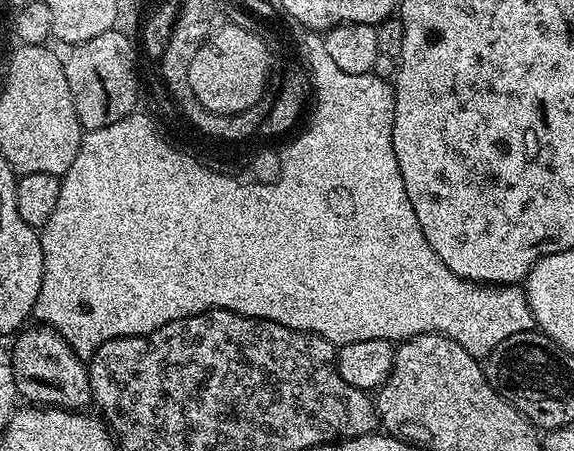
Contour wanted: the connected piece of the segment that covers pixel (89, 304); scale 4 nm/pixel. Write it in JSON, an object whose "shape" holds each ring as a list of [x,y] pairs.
{"shape":[[[305,32],[305,33],[302,33],[302,35],[303,35],[303,36],[302,36],[302,38],[301,38],[301,39],[299,39],[299,40],[298,40],[298,42],[297,42],[297,50],[298,50],[298,52],[299,52],[299,53],[301,53],[301,54],[302,54],[302,56],[303,56],[303,57],[305,57],[305,63],[303,63],[303,66],[304,66],[304,69],[305,69],[305,70],[306,70],[306,71],[307,71],[307,73],[308,73],[308,75],[309,75],[309,77],[310,77],[310,79],[311,79],[311,90],[312,90],[312,93],[313,93],[313,94],[314,94],[314,95],[315,95],[315,102],[316,102],[316,98],[317,98],[317,107],[315,107],[315,108],[314,108],[314,110],[313,110],[313,115],[311,115],[311,114],[312,114],[312,110],[311,110],[311,113],[310,113],[310,114],[309,114],[309,115],[308,115],[308,118],[309,118],[309,117],[310,117],[310,118],[309,118],[309,127],[307,127],[307,128],[306,128],[306,130],[305,130],[305,131],[303,131],[303,132],[302,132],[302,134],[301,134],[301,135],[299,135],[299,136],[298,136],[298,138],[297,138],[297,139],[295,139],[295,140],[294,140],[294,142],[293,142],[293,143],[291,143],[291,144],[290,144],[290,146],[289,146],[289,147],[287,147],[287,148],[286,148],[286,150],[285,150],[285,151],[283,151],[283,152],[282,152],[282,154],[281,154],[281,171],[279,171],[279,172],[278,172],[278,174],[277,174],[277,179],[275,179],[275,180],[274,180],[274,182],[263,182],[263,180],[257,180],[257,181],[256,181],[256,182],[255,182],[255,184],[254,184],[254,187],[253,187],[253,188],[237,188],[237,187],[233,187],[233,186],[229,186],[229,184],[228,184],[228,182],[227,182],[227,180],[226,180],[226,178],[222,178],[222,177],[218,177],[218,176],[217,176],[217,174],[213,174],[213,173],[210,173],[210,172],[209,172],[209,170],[205,170],[205,169],[202,169],[202,166],[199,166],[199,165],[196,165],[196,164],[194,164],[194,162],[193,162],[193,161],[190,161],[190,158],[189,158],[189,157],[188,157],[188,156],[186,156],[186,157],[182,157],[182,153],[181,153],[181,151],[179,151],[179,150],[177,150],[177,149],[176,149],[176,148],[175,148],[175,147],[172,147],[172,146],[171,146],[171,144],[169,144],[169,143],[168,143],[168,140],[167,140],[167,138],[166,138],[166,135],[165,135],[165,134],[164,134],[164,133],[162,133],[162,131],[161,131],[161,130],[160,130],[160,129],[159,129],[159,126],[158,126],[158,123],[157,123],[157,122],[155,122],[155,123],[153,123],[153,124],[151,124],[151,123],[150,123],[150,122],[148,122],[148,121],[146,121],[146,120],[145,120],[145,118],[130,118],[130,117],[128,117],[128,118],[126,118],[126,119],[125,119],[125,118],[124,118],[124,119],[123,119],[123,120],[115,120],[115,124],[107,124],[107,128],[99,128],[99,129],[98,129],[98,130],[91,130],[91,131],[88,131],[88,133],[86,133],[86,134],[85,134],[85,135],[84,135],[84,138],[83,138],[83,141],[82,141],[82,144],[81,144],[81,147],[80,147],[80,148],[79,148],[79,156],[75,156],[75,160],[74,160],[74,162],[73,162],[73,163],[71,163],[71,168],[67,168],[67,172],[66,172],[66,173],[65,173],[65,174],[64,174],[64,176],[63,176],[63,177],[62,177],[62,178],[61,178],[61,187],[60,187],[60,188],[59,188],[59,204],[55,204],[55,212],[51,212],[51,220],[47,220],[47,224],[46,224],[46,225],[45,225],[45,226],[42,226],[42,227],[40,227],[40,230],[39,230],[39,233],[40,233],[40,235],[41,235],[41,247],[42,247],[42,248],[43,248],[43,256],[44,256],[44,257],[45,257],[45,259],[44,259],[44,260],[43,260],[43,284],[42,284],[42,285],[41,285],[41,287],[40,287],[40,288],[39,288],[39,300],[38,300],[38,301],[37,301],[37,303],[36,303],[36,304],[35,304],[35,308],[34,308],[34,309],[33,309],[33,313],[32,313],[32,317],[33,317],[33,318],[34,318],[34,319],[36,319],[36,321],[37,321],[37,322],[38,322],[38,323],[41,323],[41,324],[44,324],[44,325],[46,325],[46,326],[51,326],[51,327],[53,327],[53,329],[54,329],[54,330],[57,330],[57,331],[58,331],[58,332],[60,332],[60,333],[61,333],[61,335],[62,335],[62,336],[63,336],[63,340],[67,340],[67,344],[71,344],[71,348],[72,348],[72,349],[73,349],[73,350],[74,350],[74,352],[75,352],[75,353],[77,353],[77,355],[79,355],[79,357],[80,357],[80,358],[82,358],[82,360],[88,360],[88,359],[90,359],[90,358],[92,358],[92,356],[93,356],[93,353],[95,353],[95,351],[96,351],[96,350],[98,350],[98,349],[99,349],[99,348],[100,348],[100,347],[101,347],[101,346],[102,346],[102,344],[103,344],[103,343],[105,343],[105,342],[110,342],[110,340],[112,340],[112,339],[113,339],[113,338],[134,338],[134,336],[135,336],[135,335],[136,335],[136,334],[150,334],[150,333],[151,333],[151,332],[155,332],[155,331],[156,331],[156,330],[158,330],[158,329],[159,329],[159,328],[163,328],[163,324],[167,324],[167,323],[168,323],[168,322],[174,322],[174,321],[175,321],[175,320],[179,320],[179,319],[180,319],[180,318],[190,318],[190,316],[192,316],[192,315],[193,315],[193,314],[203,314],[203,313],[205,313],[205,311],[206,311],[206,310],[230,310],[230,311],[231,311],[231,312],[235,312],[235,313],[236,313],[236,314],[242,314],[242,315],[243,315],[243,316],[247,316],[247,317],[248,317],[248,318],[262,318],[262,319],[263,319],[263,320],[271,320],[271,321],[272,321],[272,322],[274,322],[274,323],[275,323],[275,324],[283,324],[283,325],[284,325],[284,326],[286,326],[286,327],[287,327],[287,328],[291,328],[291,329],[292,329],[292,330],[303,330],[303,331],[305,331],[305,333],[306,333],[306,334],[318,334],[318,336],[320,336],[320,338],[325,338],[325,339],[327,339],[327,341],[328,341],[328,342],[331,342],[331,343],[334,343],[334,344],[336,344],[336,345],[337,345],[337,346],[338,346],[338,347],[343,347],[343,346],[346,346],[346,344],[348,344],[348,342],[358,342],[358,341],[359,341],[359,340],[379,340],[379,339],[380,339],[380,338],[382,338],[382,339],[383,339],[383,340],[387,340],[387,341],[388,341],[388,342],[392,342],[392,343],[394,343],[394,344],[402,344],[402,343],[405,343],[405,342],[406,342],[406,341],[408,341],[408,340],[409,340],[409,339],[411,339],[411,338],[413,338],[413,337],[419,337],[419,336],[420,336],[420,334],[445,334],[445,335],[446,335],[446,336],[448,336],[448,337],[449,337],[449,338],[450,338],[450,339],[451,339],[451,340],[455,340],[455,344],[459,344],[459,348],[463,348],[463,349],[464,349],[464,350],[466,350],[466,352],[467,352],[467,353],[468,353],[468,354],[470,354],[470,356],[471,356],[471,357],[473,357],[473,358],[476,358],[476,359],[478,359],[478,360],[484,360],[484,359],[486,359],[486,358],[488,358],[488,356],[489,356],[489,354],[490,354],[490,353],[491,353],[491,352],[492,352],[492,350],[494,350],[494,348],[495,348],[495,347],[497,347],[497,346],[498,346],[498,345],[499,345],[499,344],[503,344],[503,340],[507,340],[507,336],[515,336],[515,335],[516,335],[516,334],[518,334],[518,333],[519,333],[519,332],[527,332],[527,331],[528,331],[528,330],[532,330],[532,329],[534,329],[534,326],[535,326],[535,323],[534,323],[534,321],[533,321],[533,313],[532,313],[532,312],[531,312],[531,308],[530,308],[530,307],[529,307],[529,301],[528,301],[528,300],[527,300],[527,299],[525,299],[525,292],[524,292],[524,289],[522,289],[522,287],[521,287],[521,286],[520,286],[520,285],[517,285],[517,284],[482,284],[482,283],[480,283],[480,282],[471,282],[471,281],[469,281],[469,279],[467,279],[467,278],[460,278],[460,277],[459,277],[459,276],[455,276],[455,272],[451,272],[451,268],[447,268],[447,264],[443,264],[443,260],[439,260],[439,256],[435,256],[435,252],[434,252],[434,251],[433,251],[433,249],[432,249],[432,248],[431,248],[431,244],[427,244],[427,240],[426,240],[426,239],[425,239],[425,237],[424,237],[424,236],[423,236],[423,228],[419,228],[419,220],[417,220],[417,219],[416,219],[416,215],[415,215],[415,208],[411,208],[411,200],[407,200],[407,188],[403,188],[403,176],[402,176],[402,175],[401,175],[401,173],[400,173],[400,172],[399,172],[399,160],[395,160],[395,148],[394,148],[394,147],[393,147],[393,121],[394,121],[394,120],[395,120],[395,104],[396,104],[396,103],[397,103],[397,96],[396,96],[396,93],[395,93],[395,90],[394,90],[394,87],[393,87],[393,86],[392,86],[392,85],[390,85],[390,83],[389,83],[389,82],[388,82],[388,81],[387,81],[387,80],[386,80],[386,79],[384,79],[384,78],[381,78],[381,77],[379,77],[379,75],[378,75],[378,74],[375,74],[375,73],[372,73],[372,72],[370,72],[370,73],[368,73],[368,74],[352,74],[352,73],[351,73],[351,72],[343,72],[343,68],[338,68],[338,67],[337,67],[337,65],[336,65],[336,64],[335,64],[335,63],[334,63],[334,62],[332,62],[332,60],[331,60],[331,55],[330,55],[330,54],[329,54],[329,53],[327,53],[327,48],[326,48],[326,47],[325,47],[325,40],[324,40],[324,37],[322,37],[322,35],[321,35],[321,34],[320,34],[320,33],[317,33],[317,32]]]}

